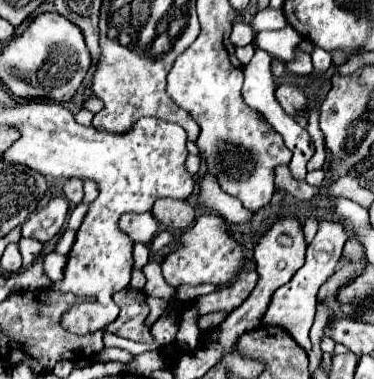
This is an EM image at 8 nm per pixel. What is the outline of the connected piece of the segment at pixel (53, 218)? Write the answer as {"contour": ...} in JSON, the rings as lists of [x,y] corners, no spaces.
{"contour":[[[62,195],[52,197],[44,209],[30,215],[22,225],[22,237],[32,237],[40,243],[52,241],[64,227],[68,215],[68,201]]]}

